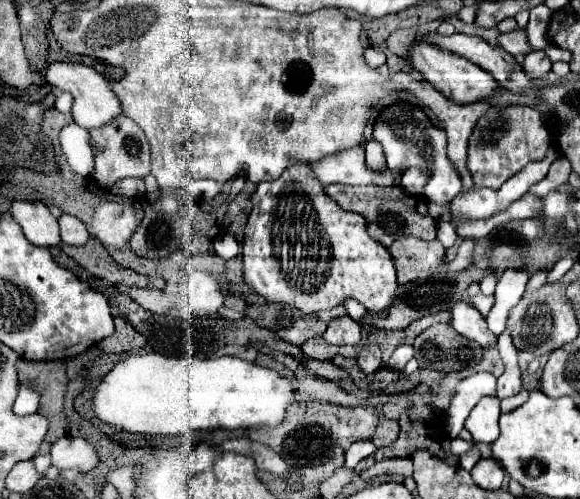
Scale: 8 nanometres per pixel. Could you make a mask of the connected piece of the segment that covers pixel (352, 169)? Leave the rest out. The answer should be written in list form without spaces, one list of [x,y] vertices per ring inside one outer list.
[[[364,149],[340,151],[336,155],[328,155],[314,163],[316,177],[324,183],[346,183],[346,185],[378,185],[378,187],[394,187],[400,185],[400,171],[372,173],[364,165]]]

